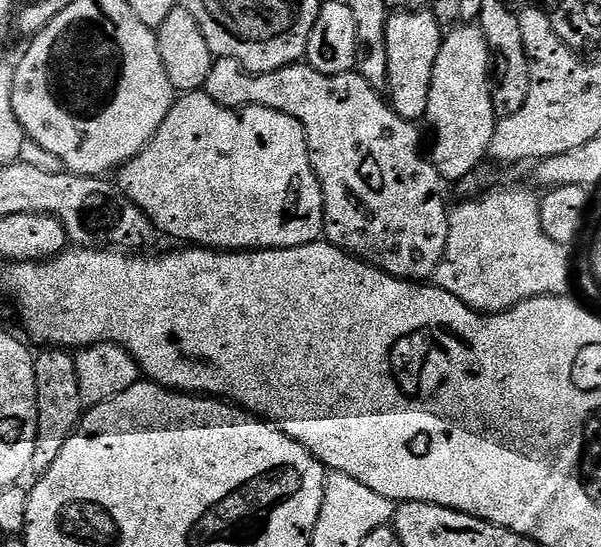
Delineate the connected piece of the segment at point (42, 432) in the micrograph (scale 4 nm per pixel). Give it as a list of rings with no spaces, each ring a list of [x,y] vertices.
[[[45,347],[33,358],[35,367],[35,395],[37,396],[37,438],[35,455],[31,455],[32,472],[40,475],[46,473],[55,463],[63,443],[81,424],[83,406],[79,395],[79,375],[75,375],[74,354],[56,347]]]

